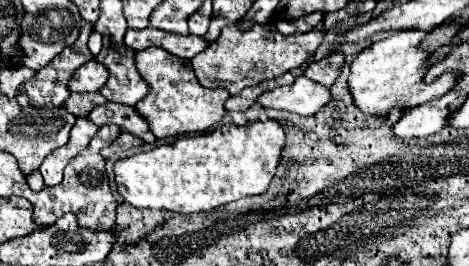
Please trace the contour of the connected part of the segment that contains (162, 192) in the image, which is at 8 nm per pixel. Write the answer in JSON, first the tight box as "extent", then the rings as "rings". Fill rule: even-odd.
{"extent":[113,121,285,213],"rings":[[[279,121],[221,125],[211,133],[181,137],[151,151],[119,159],[113,167],[119,195],[133,207],[199,213],[267,191],[281,159],[285,133]]]}

